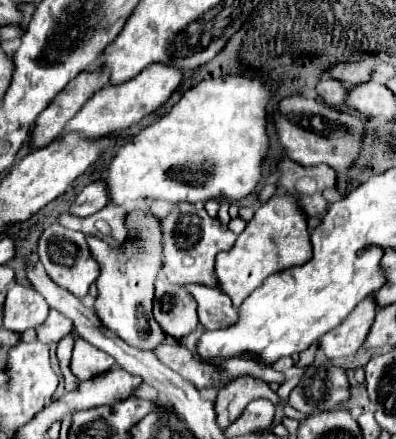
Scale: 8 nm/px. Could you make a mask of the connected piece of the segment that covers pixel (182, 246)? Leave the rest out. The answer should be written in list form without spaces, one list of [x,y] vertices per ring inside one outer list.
[[[203,208],[193,210],[189,214],[169,212],[165,218],[159,220],[163,230],[163,274],[169,282],[177,286],[185,284],[203,284],[203,286],[217,286],[215,280],[215,256],[221,250],[229,250],[237,236],[229,230],[227,224],[221,224],[217,218],[211,218]]]

